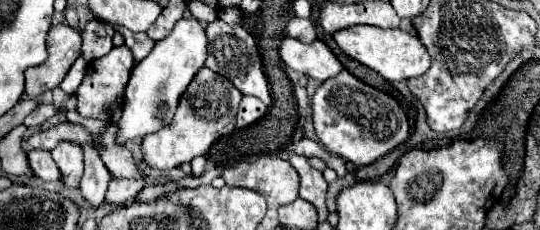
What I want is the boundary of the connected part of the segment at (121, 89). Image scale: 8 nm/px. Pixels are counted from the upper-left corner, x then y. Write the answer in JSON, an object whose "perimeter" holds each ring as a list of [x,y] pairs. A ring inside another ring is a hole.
{"perimeter":[[[126,45],[114,47],[108,55],[88,63],[88,71],[76,91],[76,111],[88,119],[118,119],[122,107],[126,105],[126,83],[132,67],[134,57]]]}

